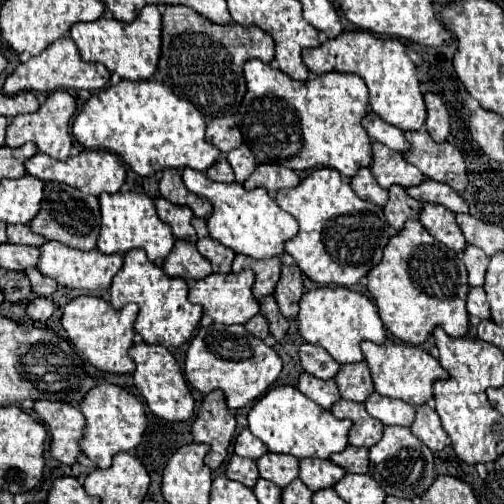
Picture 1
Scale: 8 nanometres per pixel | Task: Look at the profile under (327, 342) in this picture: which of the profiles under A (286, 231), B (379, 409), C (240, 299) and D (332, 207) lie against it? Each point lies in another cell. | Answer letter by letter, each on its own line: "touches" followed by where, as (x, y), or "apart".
A: apart
B: apart
C: apart
D: touches (336, 285)

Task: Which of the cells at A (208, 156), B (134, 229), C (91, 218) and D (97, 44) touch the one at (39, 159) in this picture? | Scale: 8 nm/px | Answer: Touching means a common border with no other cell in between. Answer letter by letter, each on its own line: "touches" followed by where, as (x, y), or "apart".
A: touches (108, 151)
B: touches (108, 192)
C: touches (72, 187)
D: apart

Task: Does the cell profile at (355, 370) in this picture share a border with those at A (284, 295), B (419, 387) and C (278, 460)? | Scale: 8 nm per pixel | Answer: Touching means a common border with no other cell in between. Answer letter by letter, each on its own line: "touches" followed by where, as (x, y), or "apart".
A: apart
B: touches (370, 373)
C: apart

